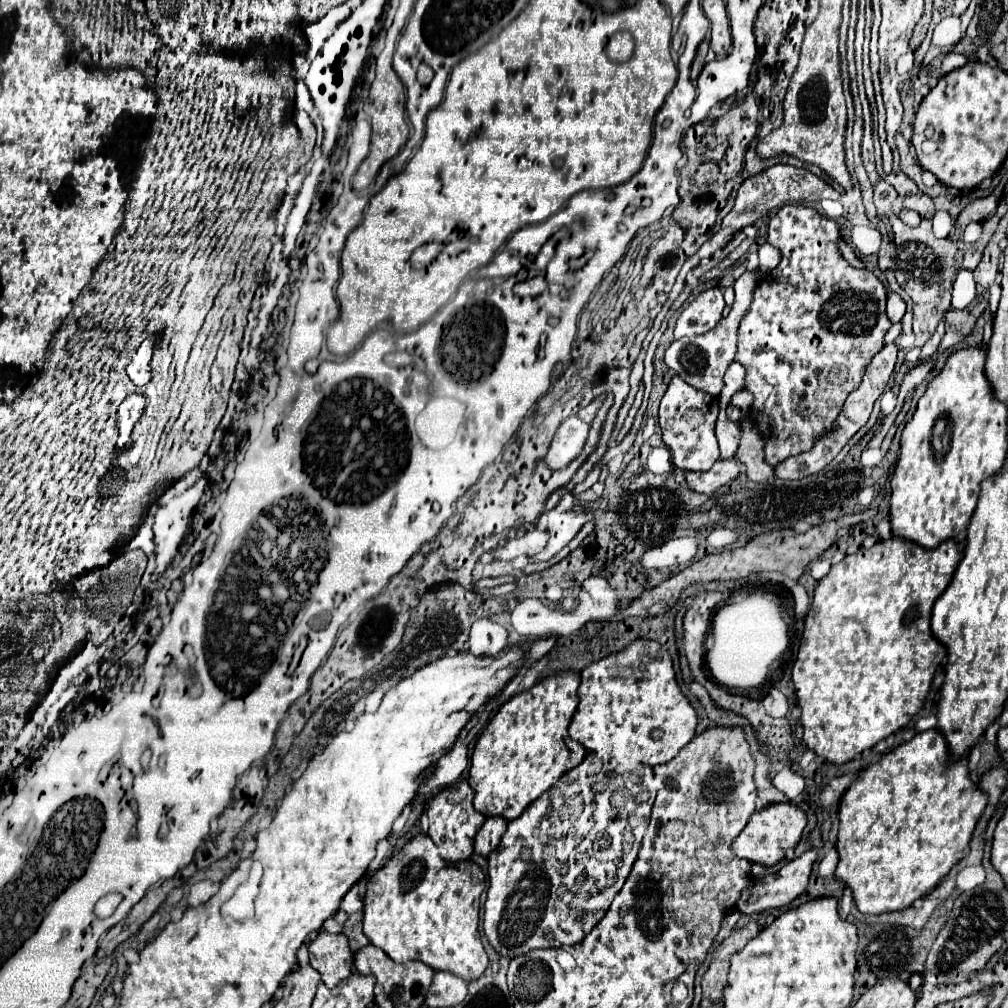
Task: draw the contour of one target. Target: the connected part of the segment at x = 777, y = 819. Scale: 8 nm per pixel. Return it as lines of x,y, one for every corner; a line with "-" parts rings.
774,803
764,807
762,811
756,811
748,825
742,829
742,833
734,839
732,849
738,857
748,859
750,863
760,863
764,867
772,867
780,863
788,849
794,849
802,837
802,831
806,827
806,815
802,809
790,803

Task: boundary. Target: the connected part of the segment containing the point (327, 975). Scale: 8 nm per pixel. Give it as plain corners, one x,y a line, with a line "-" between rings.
318,933
318,937
308,945
310,965
322,975
322,983
332,989
340,981
352,975
354,953
348,947
344,935
332,933

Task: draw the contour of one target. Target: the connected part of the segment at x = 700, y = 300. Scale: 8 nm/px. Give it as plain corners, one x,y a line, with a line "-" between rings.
718,287
700,293
680,313
674,327
674,337
682,339
682,337
692,337
692,335
702,335
714,329
716,323
722,319
722,309
724,309
724,297

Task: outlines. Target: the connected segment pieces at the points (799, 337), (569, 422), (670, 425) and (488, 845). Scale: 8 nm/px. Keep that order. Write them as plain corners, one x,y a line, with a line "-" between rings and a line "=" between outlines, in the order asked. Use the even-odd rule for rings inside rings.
786,205
782,207
768,225
768,243
778,247
782,253
780,263
776,265
776,269
768,271
764,275
764,279
760,281
760,285
754,291
752,303
746,311
746,315
740,321
738,327
738,351
736,351
736,361
744,365
746,369
746,377
744,377
744,389
748,389
754,395
754,403
750,407
750,419
754,419
756,427
760,429
766,447
766,463
770,463
772,467
780,461
784,461
790,455
798,455
800,451
808,451
808,447
812,447
812,439
816,439
816,435
822,435
824,431
828,431
828,427
832,427
832,423
836,421
836,415
842,411
844,399
860,385
860,379
866,371
866,365
870,363
870,359
884,347
884,335
890,329
892,323
888,323
888,317
884,315
884,303
886,303
886,287
882,285
882,281
868,269
854,269
850,267
842,255
838,253
836,243
840,241
840,231
836,221
822,217
818,211
808,209
808,207
800,207
800,205
=
574,415
564,419
550,443
550,449
546,455
548,467
554,467
554,469
568,467
584,449
588,431
590,431
590,425
584,423
580,417
=
678,375
672,377
666,395
660,401
660,427
662,427
662,441
672,451
672,461
676,467
686,471
708,471
720,457
718,441
716,441
716,417
718,417
718,403
716,397
696,391
=
486,819
486,823
482,825
482,829
476,833
476,839
474,839
474,853
476,855
490,855
498,843
500,843
500,837
504,835
506,831
506,823
504,819

